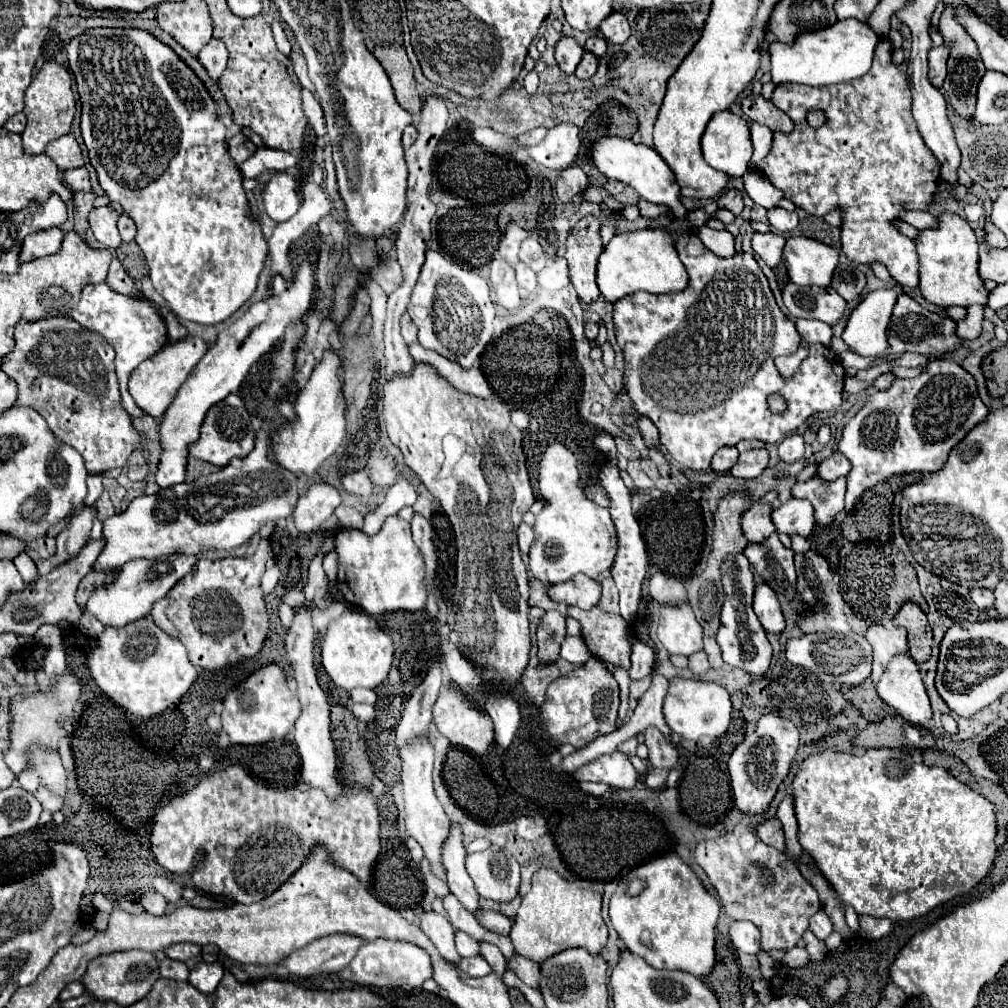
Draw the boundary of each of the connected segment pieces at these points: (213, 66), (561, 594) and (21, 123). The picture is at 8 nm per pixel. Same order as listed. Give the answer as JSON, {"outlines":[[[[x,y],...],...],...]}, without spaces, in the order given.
{"outlines":[[[[211,39],[201,51],[199,51],[199,61],[205,65],[209,75],[217,81],[227,65],[227,47],[221,43],[221,39]]],[[[575,575],[565,583],[557,583],[549,587],[549,595],[555,601],[563,601],[567,605],[575,605],[579,609],[593,609],[601,599],[601,585],[585,575]]],[[[23,113],[13,115],[13,117],[5,123],[5,129],[11,131],[11,133],[23,133],[23,129],[25,129],[25,115],[23,115]]]]}

